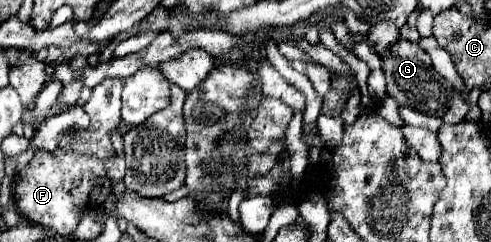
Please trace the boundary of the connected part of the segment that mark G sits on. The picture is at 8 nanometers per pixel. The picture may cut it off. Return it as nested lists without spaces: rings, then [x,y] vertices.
[[[407,39],[395,43],[391,53],[383,57],[383,73],[387,77],[387,95],[391,95],[401,107],[409,107],[421,115],[441,119],[449,111],[449,97],[453,87],[433,69],[431,57],[419,47],[419,43],[411,43]]]

